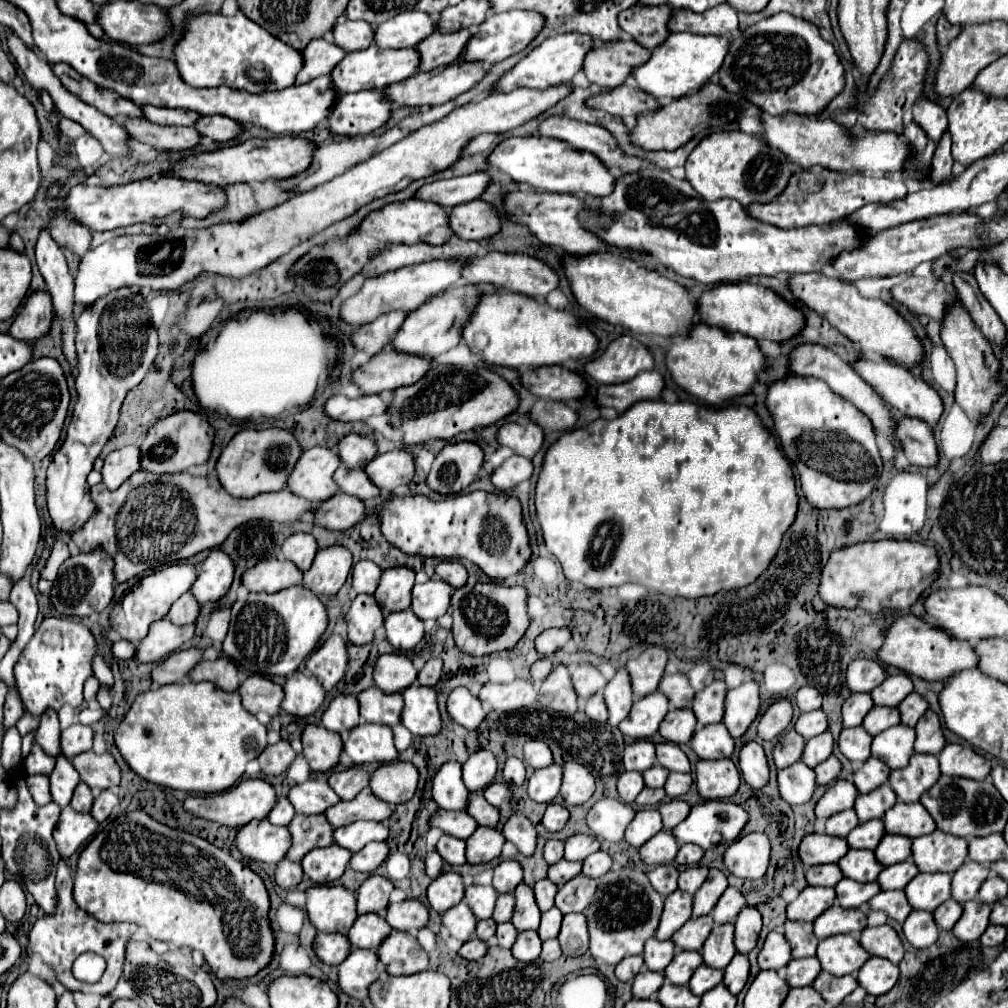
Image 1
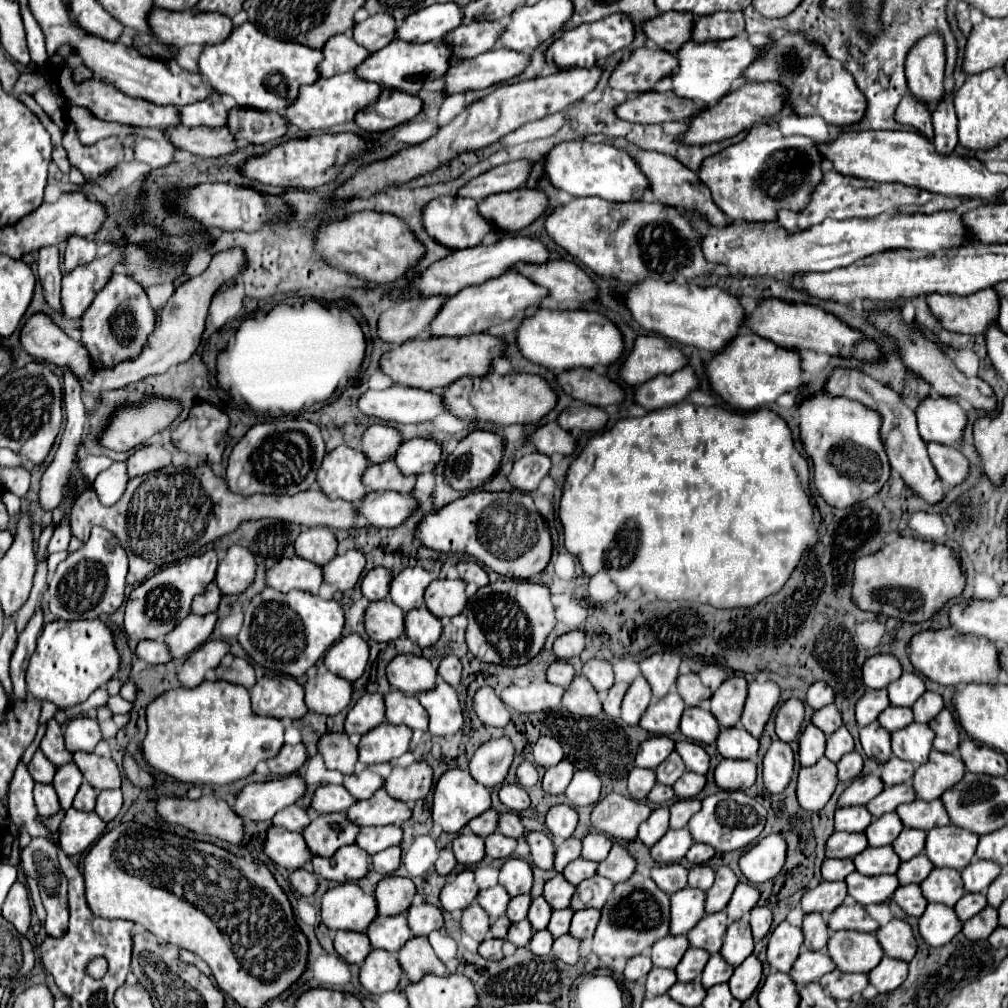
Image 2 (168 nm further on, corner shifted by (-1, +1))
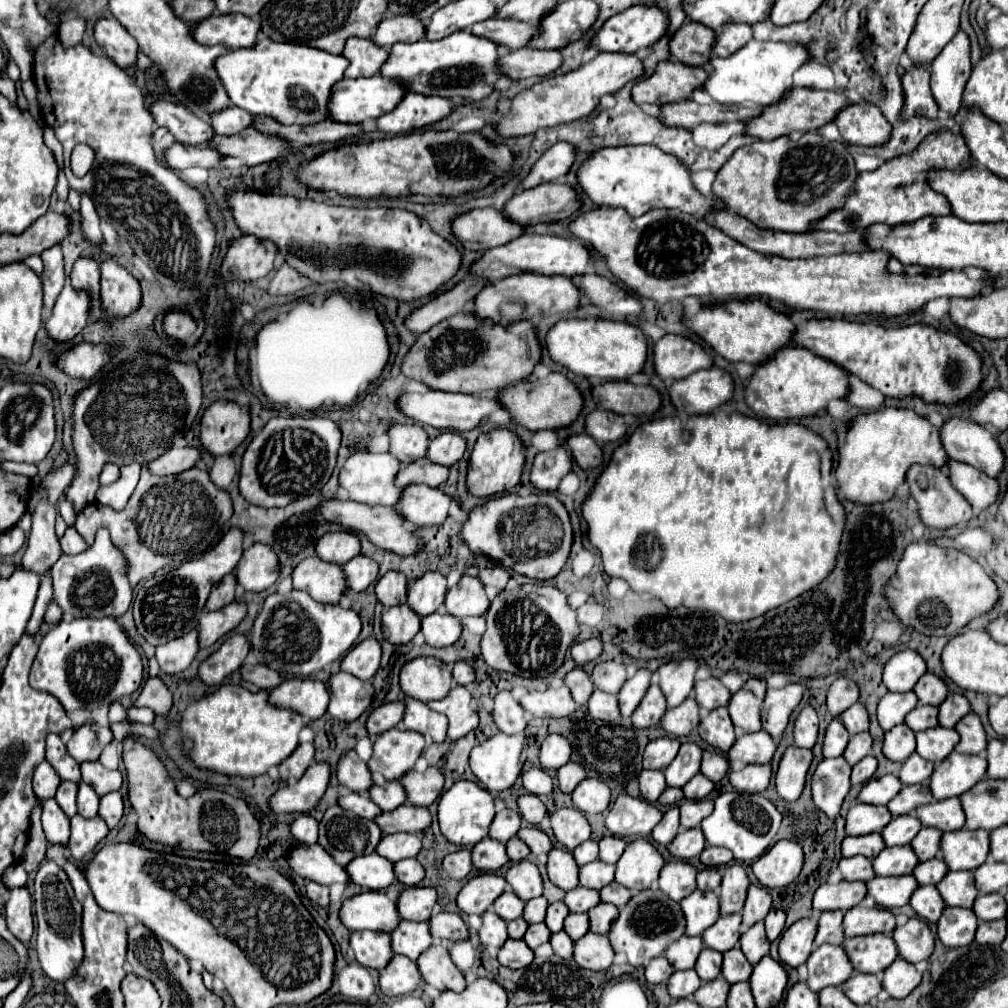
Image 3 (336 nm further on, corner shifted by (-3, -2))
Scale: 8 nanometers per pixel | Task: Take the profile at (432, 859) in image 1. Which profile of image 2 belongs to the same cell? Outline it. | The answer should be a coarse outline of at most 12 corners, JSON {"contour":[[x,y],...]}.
{"contour":[[443,848],[435,862],[435,870],[447,876],[457,866],[451,848]]}

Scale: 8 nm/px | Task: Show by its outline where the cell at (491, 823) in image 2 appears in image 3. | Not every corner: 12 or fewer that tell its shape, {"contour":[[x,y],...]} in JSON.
{"contour":[[503,809],[495,815],[489,837],[509,841],[519,831],[519,813]]}

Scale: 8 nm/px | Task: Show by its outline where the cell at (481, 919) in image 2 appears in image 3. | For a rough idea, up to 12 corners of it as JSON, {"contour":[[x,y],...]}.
{"contour":[[493,909],[485,911],[479,941],[499,949],[507,941],[507,923]]}

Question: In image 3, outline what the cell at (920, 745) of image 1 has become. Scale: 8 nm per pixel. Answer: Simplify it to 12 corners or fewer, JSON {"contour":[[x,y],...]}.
{"contour":[[975,713],[955,725],[957,753],[981,755],[987,745]]}

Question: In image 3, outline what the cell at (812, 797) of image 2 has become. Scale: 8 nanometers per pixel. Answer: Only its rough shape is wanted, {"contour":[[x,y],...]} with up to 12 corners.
{"contour":[[843,757],[819,761],[813,803],[829,819],[851,787]]}

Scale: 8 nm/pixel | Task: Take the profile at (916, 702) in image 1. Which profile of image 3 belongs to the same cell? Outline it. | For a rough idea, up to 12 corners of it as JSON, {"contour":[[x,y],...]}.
{"contour":[[949,693],[939,705],[939,725],[953,727],[969,713],[959,693]]}

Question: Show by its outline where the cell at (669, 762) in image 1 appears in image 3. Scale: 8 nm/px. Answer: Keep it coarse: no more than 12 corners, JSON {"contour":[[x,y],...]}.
{"contour":[[703,751],[701,773],[717,783],[729,769],[727,759]]}

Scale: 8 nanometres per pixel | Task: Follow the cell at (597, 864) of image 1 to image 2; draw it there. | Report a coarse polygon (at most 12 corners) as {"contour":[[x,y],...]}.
{"contour":[[621,844],[611,848],[597,874],[617,882],[629,880],[637,860]]}

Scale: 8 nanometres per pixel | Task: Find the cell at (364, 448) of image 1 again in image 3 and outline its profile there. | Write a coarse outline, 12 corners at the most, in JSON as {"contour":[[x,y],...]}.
{"contour":[[397,423],[387,435],[389,453],[403,465],[425,457],[421,425]]}

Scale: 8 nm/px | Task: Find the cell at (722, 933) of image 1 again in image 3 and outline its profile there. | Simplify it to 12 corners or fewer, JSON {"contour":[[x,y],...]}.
{"contour":[[755,923],[739,939],[751,965],[767,955],[763,923]]}

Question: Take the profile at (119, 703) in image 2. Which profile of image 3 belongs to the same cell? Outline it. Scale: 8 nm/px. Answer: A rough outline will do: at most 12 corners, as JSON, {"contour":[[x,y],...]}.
{"contour":[[159,677],[147,681],[133,707],[165,715],[171,693]]}

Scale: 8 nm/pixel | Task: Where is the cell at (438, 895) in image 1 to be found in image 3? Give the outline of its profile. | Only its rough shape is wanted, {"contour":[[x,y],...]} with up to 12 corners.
{"contour":[[481,873],[463,885],[455,903],[483,915],[503,893],[501,875]]}

